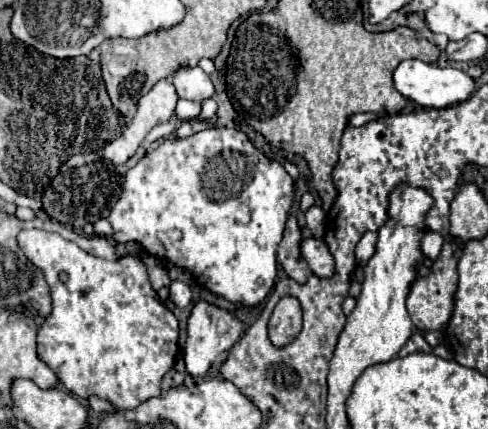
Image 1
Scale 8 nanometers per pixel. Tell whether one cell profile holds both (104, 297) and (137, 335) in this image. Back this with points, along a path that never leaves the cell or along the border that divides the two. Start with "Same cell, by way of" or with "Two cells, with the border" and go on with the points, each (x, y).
Same cell, by way of (115, 315), (131, 340)

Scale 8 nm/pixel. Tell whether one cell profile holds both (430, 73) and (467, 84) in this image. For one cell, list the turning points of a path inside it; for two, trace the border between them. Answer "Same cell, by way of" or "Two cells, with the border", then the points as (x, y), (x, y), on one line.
Same cell, by way of (449, 77)

